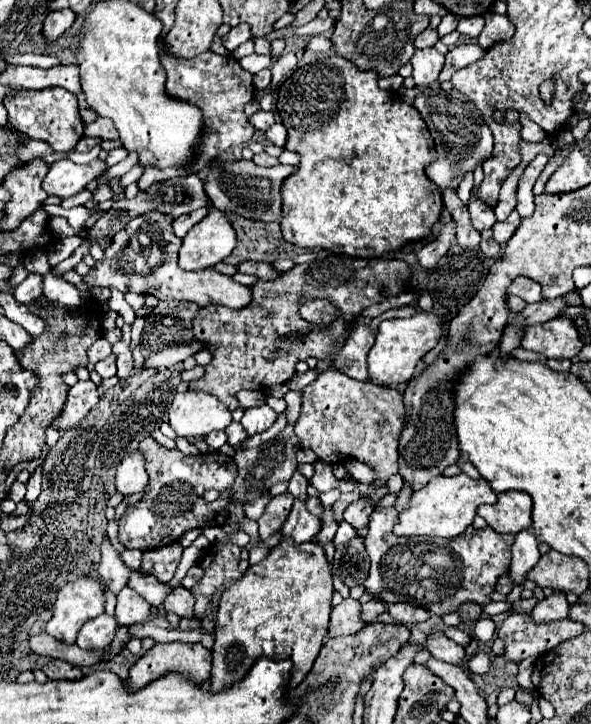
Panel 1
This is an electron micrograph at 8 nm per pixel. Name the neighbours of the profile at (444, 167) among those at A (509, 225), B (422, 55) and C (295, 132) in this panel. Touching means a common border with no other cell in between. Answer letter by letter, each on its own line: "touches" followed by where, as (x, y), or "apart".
A: apart
B: touches (429, 85)
C: touches (434, 147)

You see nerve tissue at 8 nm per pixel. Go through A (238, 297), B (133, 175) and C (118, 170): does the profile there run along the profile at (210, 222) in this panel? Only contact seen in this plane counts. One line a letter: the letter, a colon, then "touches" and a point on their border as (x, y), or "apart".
A: touches (192, 270)
B: apart
C: apart

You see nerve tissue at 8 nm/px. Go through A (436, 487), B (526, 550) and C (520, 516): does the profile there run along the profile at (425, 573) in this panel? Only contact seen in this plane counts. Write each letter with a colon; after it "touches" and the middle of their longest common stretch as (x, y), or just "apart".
A: touches (424, 535)
B: touches (511, 554)
C: touches (500, 533)

